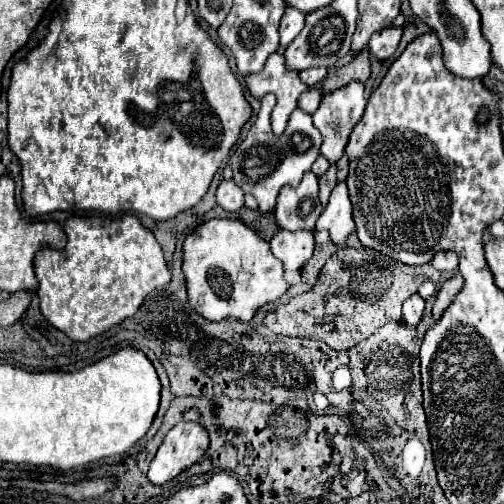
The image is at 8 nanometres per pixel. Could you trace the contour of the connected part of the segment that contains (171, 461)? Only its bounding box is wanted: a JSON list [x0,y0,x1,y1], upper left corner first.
[148,422,210,486]

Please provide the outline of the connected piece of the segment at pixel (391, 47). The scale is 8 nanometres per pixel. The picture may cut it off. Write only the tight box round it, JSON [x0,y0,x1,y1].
[370,26,402,60]

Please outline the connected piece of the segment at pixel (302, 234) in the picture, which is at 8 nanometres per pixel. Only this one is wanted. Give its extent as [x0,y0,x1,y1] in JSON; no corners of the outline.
[270,230,314,272]

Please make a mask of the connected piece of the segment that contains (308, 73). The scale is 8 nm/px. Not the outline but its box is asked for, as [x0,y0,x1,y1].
[300,68,326,86]

